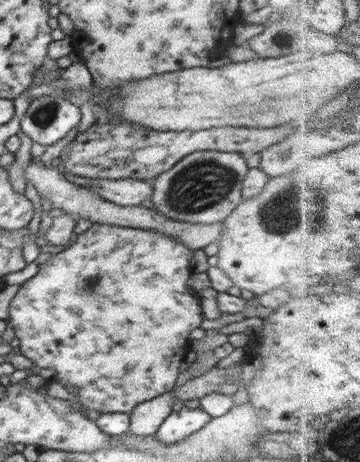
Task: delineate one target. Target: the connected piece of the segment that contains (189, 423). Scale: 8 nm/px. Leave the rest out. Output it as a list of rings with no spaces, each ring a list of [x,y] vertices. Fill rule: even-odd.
[[[183,407],[179,411],[172,411],[154,433],[157,437],[155,440],[164,442],[164,445],[174,445],[178,440],[200,431],[211,418],[202,408]]]

